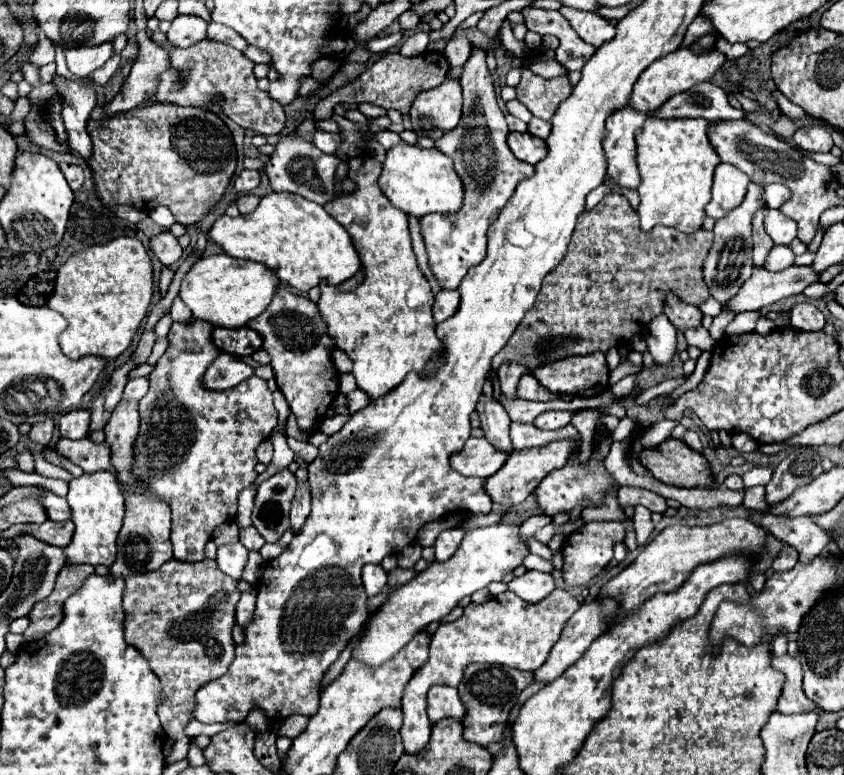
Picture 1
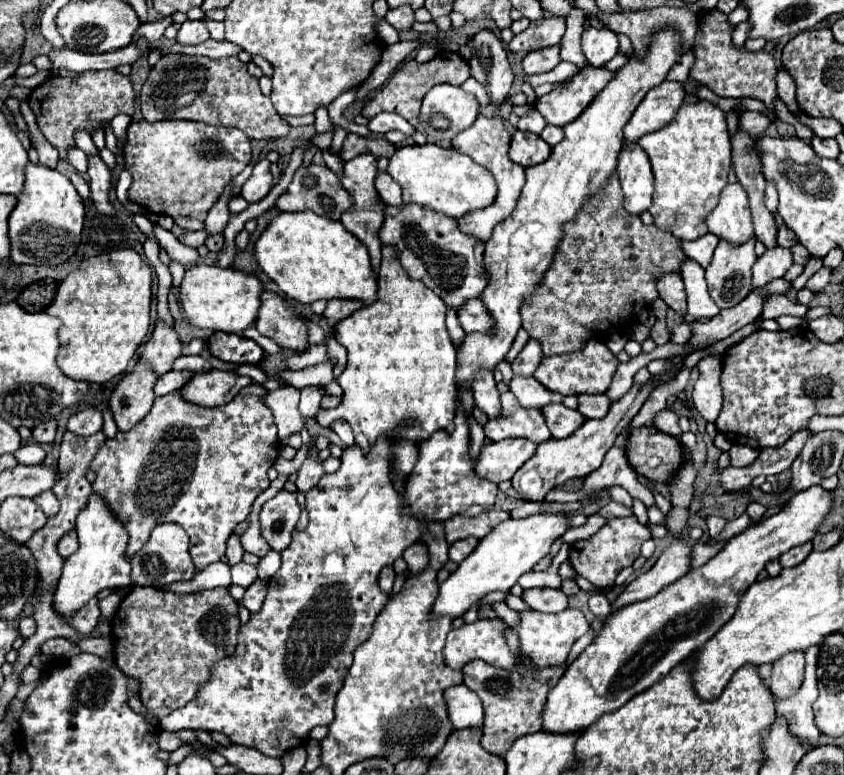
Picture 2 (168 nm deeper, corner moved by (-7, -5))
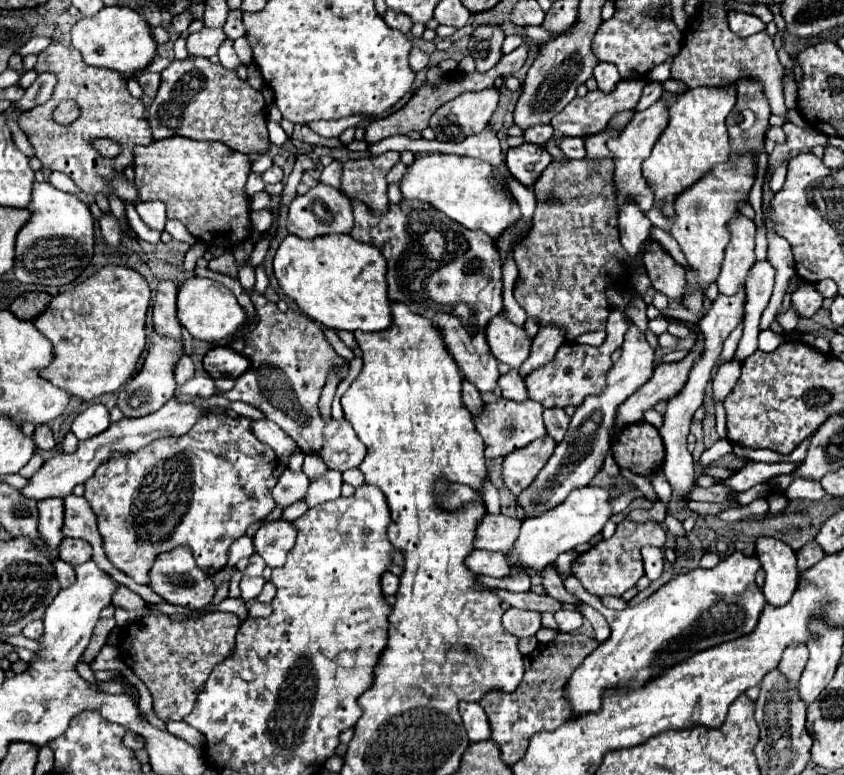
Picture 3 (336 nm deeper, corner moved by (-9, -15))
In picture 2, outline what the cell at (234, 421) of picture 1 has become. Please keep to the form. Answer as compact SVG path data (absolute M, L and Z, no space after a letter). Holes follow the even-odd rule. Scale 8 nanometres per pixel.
M253 383L243 388L231 403L211 409L191 405L177 393L179 391L157 397L149 415L129 433L117 431L113 439L105 441L91 461L91 469L97 475L93 481L93 493L101 497L111 513L125 525L129 533L129 543L125 549L127 559L133 557L133 553L139 553L153 527L159 523L177 523L191 539L189 551L197 571L203 571L207 565L225 555L227 539L235 525L247 519L257 495L269 487L271 481L267 471L279 457L279 445L275 445L277 425L273 413L261 401L265 389L260 384Z

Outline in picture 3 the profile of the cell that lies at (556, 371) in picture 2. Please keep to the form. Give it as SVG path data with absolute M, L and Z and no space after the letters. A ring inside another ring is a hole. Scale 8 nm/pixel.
M613 309L609 315L609 321L607 321L609 333L607 333L607 339L603 341L603 345L599 345L599 347L579 345L579 343L561 345L557 355L553 357L553 361L531 371L525 377L529 399L541 403L543 407L567 407L567 405L579 407L587 395L599 395L605 389L607 373L613 365L611 353L617 347L621 347L624 335L627 333L627 325L631 325L631 321L625 317L625 313L619 309Z

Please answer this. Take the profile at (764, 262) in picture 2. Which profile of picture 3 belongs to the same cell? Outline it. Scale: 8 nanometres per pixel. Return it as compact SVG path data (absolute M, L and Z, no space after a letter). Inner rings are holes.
M757 261L745 281L747 287L747 303L745 303L745 317L743 317L743 335L739 339L735 361L743 361L757 349L757 335L759 335L759 319L763 309L769 303L771 291L775 283L775 267L769 261Z

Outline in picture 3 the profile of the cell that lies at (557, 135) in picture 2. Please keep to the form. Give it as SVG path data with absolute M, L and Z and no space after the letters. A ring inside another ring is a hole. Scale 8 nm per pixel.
M555 137L557 147L563 155L569 159L581 159L583 157L583 141L579 137Z

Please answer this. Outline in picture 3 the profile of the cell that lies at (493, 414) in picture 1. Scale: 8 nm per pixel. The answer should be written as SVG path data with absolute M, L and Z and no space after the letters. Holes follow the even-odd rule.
M403 199L397 205L389 205L387 215L375 219L369 215L367 207L361 201L351 201L353 213L355 213L355 227L351 235L357 241L365 241L373 247L379 247L381 255L387 261L387 287L389 287L389 299L401 301L411 307L411 311L421 313L429 319L435 319L437 325L443 329L443 339L457 361L461 375L471 381L479 393L493 393L499 381L499 369L497 359L491 355L487 341L483 339L483 327L487 327L489 319L499 315L503 309L503 283L501 283L501 263L499 253L495 251L493 239L489 235L483 235L483 231L469 231L455 223L453 219L447 219L441 215L441 211L435 211L429 203L423 201L411 201Z

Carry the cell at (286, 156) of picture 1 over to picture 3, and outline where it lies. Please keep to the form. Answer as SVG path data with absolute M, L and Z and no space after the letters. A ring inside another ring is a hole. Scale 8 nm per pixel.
M317 183L305 195L295 197L293 203L289 205L287 231L301 239L313 239L315 235L327 235L327 233L351 233L351 227L353 227L351 201L331 185Z

